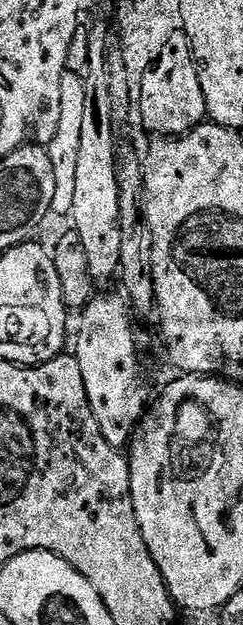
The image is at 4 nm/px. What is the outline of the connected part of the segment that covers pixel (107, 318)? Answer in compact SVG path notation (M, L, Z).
M115 293L95 296L81 310L78 342L74 349L72 345L72 353L80 363L80 375L84 375L84 391L88 391L92 415L96 415L96 423L100 423L100 435L108 439L113 449L122 451L129 446L135 427L142 422L151 397L146 390L142 361L138 358L134 325L130 322L132 310L125 296Z

